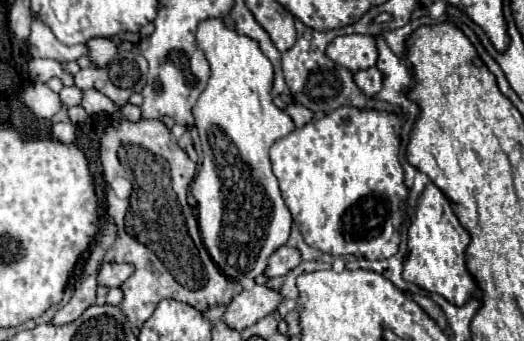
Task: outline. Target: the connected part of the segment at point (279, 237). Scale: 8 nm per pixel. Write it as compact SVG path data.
M220 19L200 23L196 39L212 67L208 87L194 109L204 153L200 173L190 185L198 203L198 229L208 253L226 277L254 279L264 273L268 257L290 237L292 215L280 195L268 151L274 141L296 127L272 103L272 63L260 53L256 41L238 35L232 25Z

